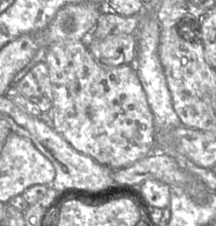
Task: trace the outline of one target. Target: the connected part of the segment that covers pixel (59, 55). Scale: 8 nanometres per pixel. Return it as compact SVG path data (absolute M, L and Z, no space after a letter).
M84 40L53 43L46 49L43 61L49 70L53 103L49 112L42 112L40 118L50 123L78 152L115 170L131 165L155 150L153 113L134 65L100 63Z

